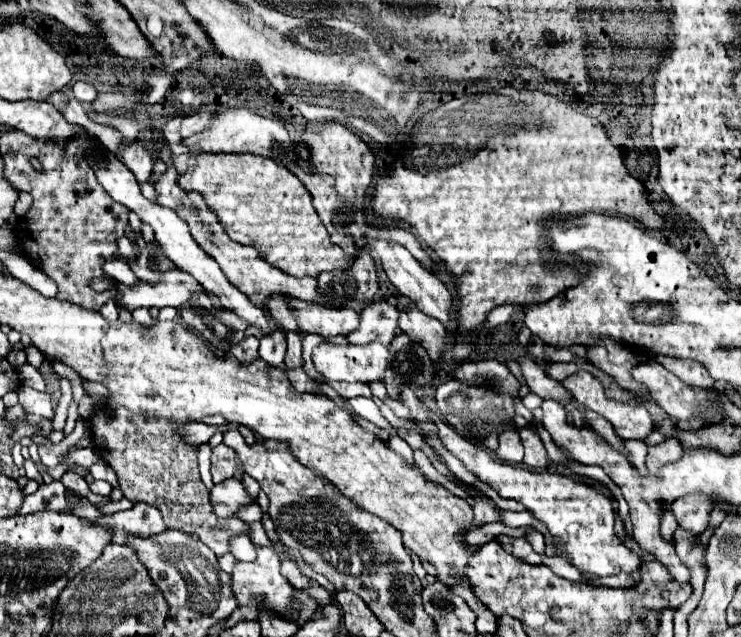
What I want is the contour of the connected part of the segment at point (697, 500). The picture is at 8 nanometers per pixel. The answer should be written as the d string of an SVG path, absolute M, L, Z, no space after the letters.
M683 496L671 504L677 526L689 530L693 536L701 536L701 532L707 528L711 508L713 504L705 496Z

